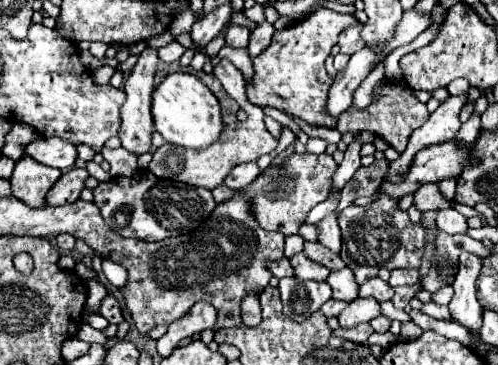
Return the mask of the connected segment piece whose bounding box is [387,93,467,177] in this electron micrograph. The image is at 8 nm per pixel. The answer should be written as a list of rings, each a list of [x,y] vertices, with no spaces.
[[[467,93],[463,95],[449,95],[437,111],[431,113],[431,117],[421,125],[419,129],[413,131],[407,149],[399,155],[397,161],[391,161],[387,177],[397,177],[401,169],[409,167],[409,161],[413,159],[413,153],[417,153],[423,147],[443,143],[443,141],[453,141],[457,135],[457,129],[461,127],[459,123],[459,111],[467,103]]]

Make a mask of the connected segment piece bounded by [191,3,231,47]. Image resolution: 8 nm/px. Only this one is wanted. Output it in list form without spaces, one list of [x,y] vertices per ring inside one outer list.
[[[225,3],[217,9],[213,9],[211,13],[205,13],[201,19],[197,19],[193,23],[193,31],[191,31],[195,45],[205,47],[215,37],[215,33],[219,33],[223,29],[223,25],[227,23],[229,17],[231,17],[231,3]]]

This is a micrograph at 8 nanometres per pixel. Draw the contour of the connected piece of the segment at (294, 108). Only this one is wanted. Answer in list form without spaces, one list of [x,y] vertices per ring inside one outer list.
[[[317,9],[299,23],[273,33],[271,45],[253,59],[253,79],[245,83],[247,99],[259,107],[275,107],[287,115],[299,117],[313,127],[337,127],[337,119],[325,113],[327,93],[333,79],[325,71],[325,59],[343,29],[357,25],[353,15],[335,13],[331,9]]]

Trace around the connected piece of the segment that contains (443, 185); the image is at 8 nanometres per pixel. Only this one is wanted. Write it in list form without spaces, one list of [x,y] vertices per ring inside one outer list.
[[[455,177],[441,179],[441,181],[437,183],[437,187],[439,187],[439,191],[441,191],[443,199],[447,199],[447,201],[453,201],[453,197],[455,197],[455,187],[457,187],[457,179],[455,179]]]

